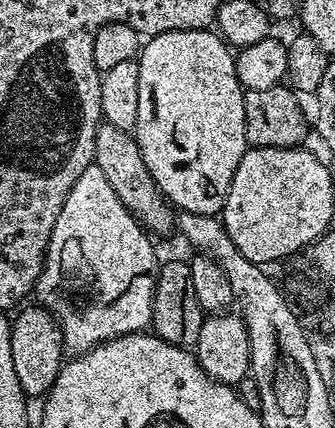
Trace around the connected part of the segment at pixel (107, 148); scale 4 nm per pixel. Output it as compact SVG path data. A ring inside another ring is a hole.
M101 121L96 127L94 152L96 153L94 165L102 168L102 173L106 175L110 188L114 188L118 200L122 200L122 204L145 231L152 236L173 233L176 214L168 199L158 188L158 184L154 184L154 176L150 176L150 168L146 168L146 160L142 160L142 152L136 143L135 133L114 128L114 124Z

